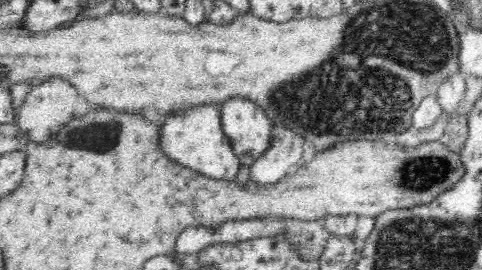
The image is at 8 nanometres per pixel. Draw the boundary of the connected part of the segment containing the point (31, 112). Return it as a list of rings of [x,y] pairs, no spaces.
[[[61,79],[33,87],[28,93],[24,105],[18,110],[17,125],[25,133],[29,142],[44,143],[70,123],[78,97],[77,91]]]

